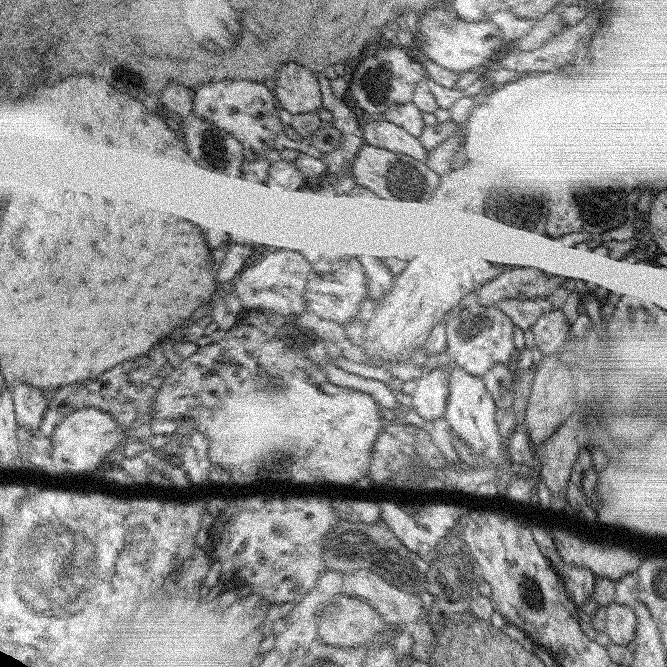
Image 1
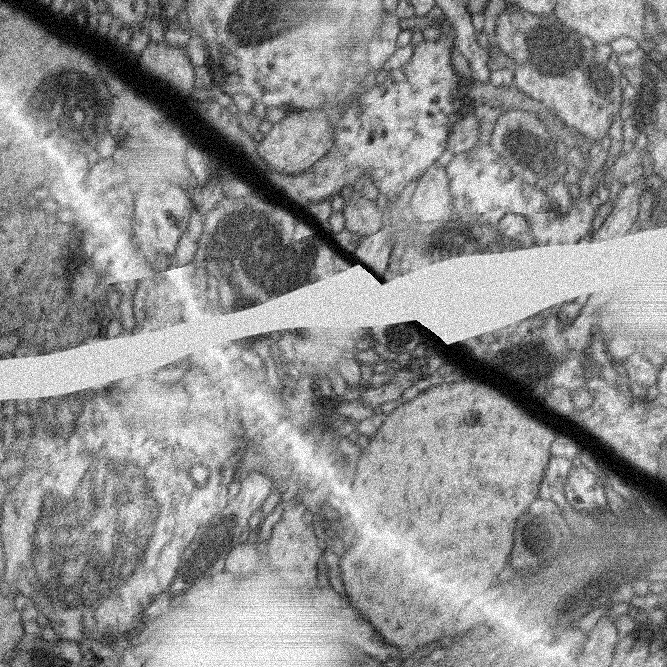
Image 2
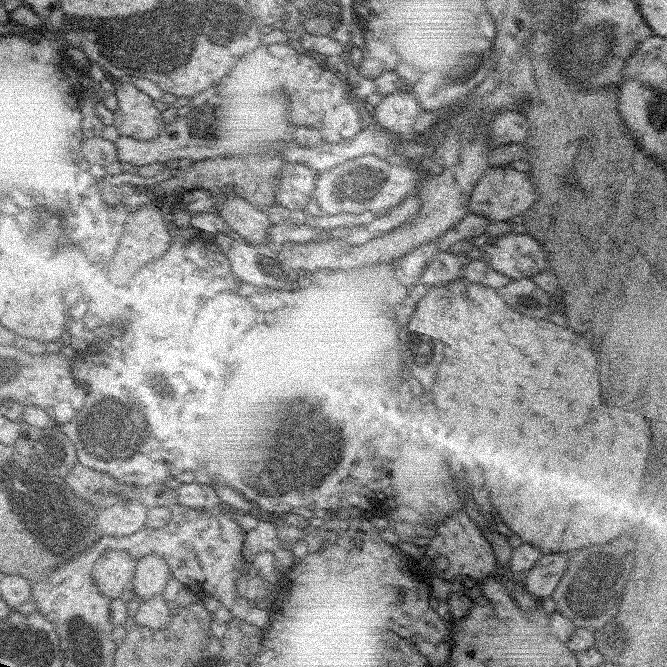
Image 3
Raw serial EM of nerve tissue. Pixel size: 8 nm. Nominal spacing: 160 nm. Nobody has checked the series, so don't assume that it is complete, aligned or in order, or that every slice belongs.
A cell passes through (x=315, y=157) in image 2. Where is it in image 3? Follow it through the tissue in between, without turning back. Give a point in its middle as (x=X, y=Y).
(x=144, y=238)

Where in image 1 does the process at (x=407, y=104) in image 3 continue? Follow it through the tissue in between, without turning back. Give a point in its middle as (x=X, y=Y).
(x=407, y=115)

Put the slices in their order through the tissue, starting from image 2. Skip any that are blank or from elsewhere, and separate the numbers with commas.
2, 3, 1

